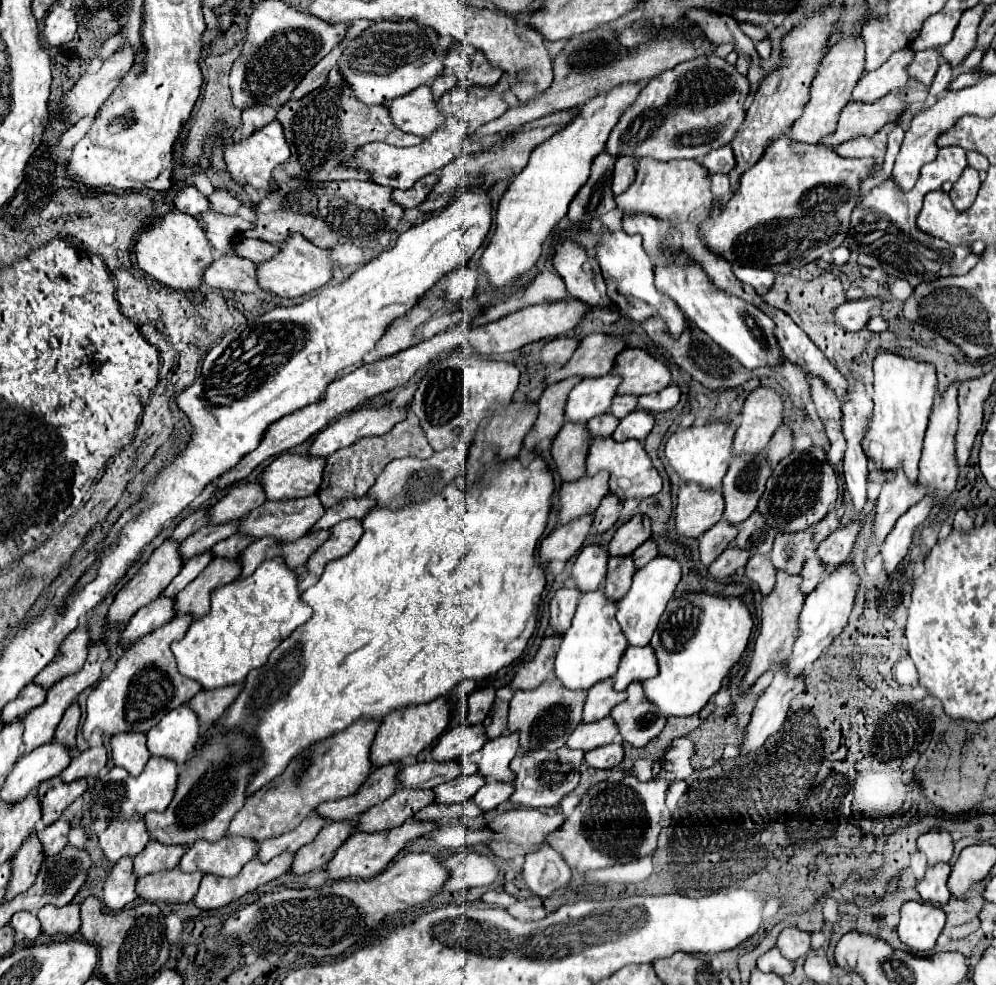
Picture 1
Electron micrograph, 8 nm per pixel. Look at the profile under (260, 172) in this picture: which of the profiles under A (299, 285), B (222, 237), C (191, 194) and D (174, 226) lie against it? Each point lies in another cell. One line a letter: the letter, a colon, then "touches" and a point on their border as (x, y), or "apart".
A: apart
B: apart
C: apart
D: apart

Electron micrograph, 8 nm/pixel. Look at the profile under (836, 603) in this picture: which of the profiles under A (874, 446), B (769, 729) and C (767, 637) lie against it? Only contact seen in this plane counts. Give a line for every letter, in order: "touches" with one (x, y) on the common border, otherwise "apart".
A: apart
B: touches (789, 673)
C: touches (798, 629)

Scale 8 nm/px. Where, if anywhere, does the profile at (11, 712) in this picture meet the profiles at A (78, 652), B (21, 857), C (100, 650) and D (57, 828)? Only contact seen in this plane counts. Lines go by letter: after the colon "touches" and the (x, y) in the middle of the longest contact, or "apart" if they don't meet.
A: touches (40, 685)
B: apart
C: touches (39, 705)
D: apart

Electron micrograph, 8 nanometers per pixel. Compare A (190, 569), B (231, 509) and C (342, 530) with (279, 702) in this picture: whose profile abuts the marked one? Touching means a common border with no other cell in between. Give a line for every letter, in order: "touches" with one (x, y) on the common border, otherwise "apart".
A: apart
B: apart
C: touches (348, 552)

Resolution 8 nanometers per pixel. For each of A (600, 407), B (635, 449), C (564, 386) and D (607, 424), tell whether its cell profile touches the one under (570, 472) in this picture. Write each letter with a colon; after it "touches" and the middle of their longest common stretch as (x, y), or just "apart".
A: touches (576, 421)
B: touches (587, 455)
C: touches (559, 431)
D: touches (589, 430)

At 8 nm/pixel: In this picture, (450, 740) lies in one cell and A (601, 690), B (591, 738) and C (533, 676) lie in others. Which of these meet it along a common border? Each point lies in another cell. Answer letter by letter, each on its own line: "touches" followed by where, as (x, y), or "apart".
A: apart
B: apart
C: apart

